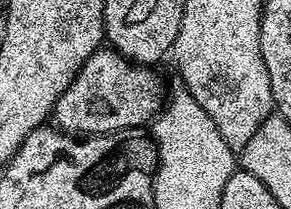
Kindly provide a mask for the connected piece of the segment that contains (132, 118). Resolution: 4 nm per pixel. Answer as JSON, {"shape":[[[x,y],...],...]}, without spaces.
{"shape":[[[102,46],[83,62],[79,74],[63,90],[51,113],[56,127],[62,132],[78,137],[108,136],[124,128],[141,128],[161,111],[166,99],[166,89],[161,89],[161,80],[152,72],[152,67],[120,56],[108,46]]]}

